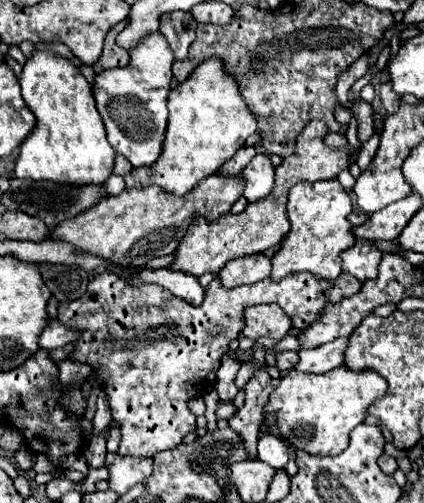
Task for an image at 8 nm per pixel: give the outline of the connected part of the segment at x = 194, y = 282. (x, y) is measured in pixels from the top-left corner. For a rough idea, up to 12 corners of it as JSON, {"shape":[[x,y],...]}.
{"shape":[[142,269],[132,283],[158,283],[192,305],[204,301],[194,275]]}

